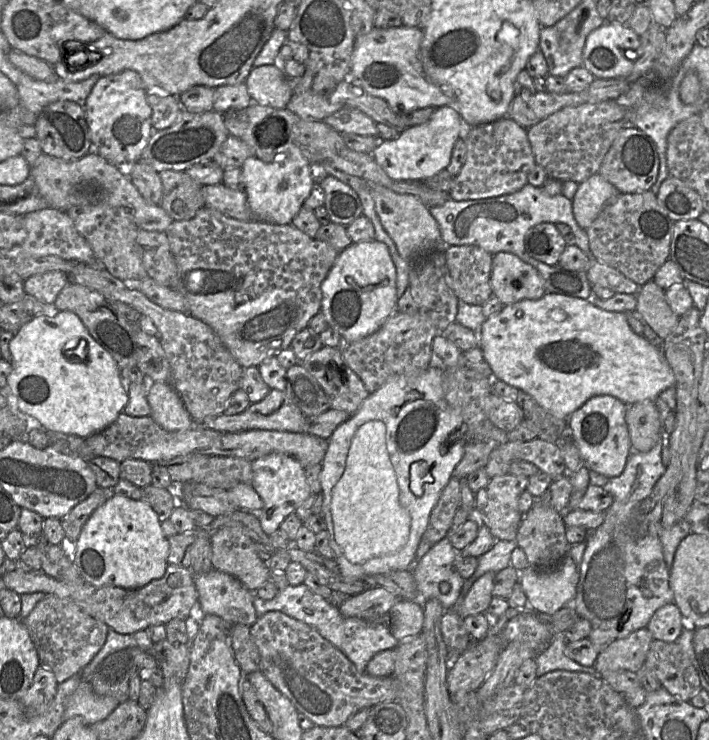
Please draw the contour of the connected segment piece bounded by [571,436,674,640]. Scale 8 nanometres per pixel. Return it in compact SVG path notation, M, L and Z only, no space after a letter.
M662 437L648 452L633 451L628 457L625 469L617 477L611 477L603 486L612 498L612 504L604 512L603 523L588 532L586 548L579 565L579 582L576 596L571 605L581 618L587 619L592 628L607 630L616 640L647 627L654 613L662 606L674 601L670 586L670 569L666 565L662 544L659 538L659 524L639 524L635 518L635 508L652 492L658 480L665 473L662 463Z

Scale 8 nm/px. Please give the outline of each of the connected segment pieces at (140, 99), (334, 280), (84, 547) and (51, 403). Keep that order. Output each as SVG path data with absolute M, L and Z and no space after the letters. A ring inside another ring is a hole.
M124 70L101 77L93 86L85 105L91 139L97 153L110 163L127 168L138 163L154 132L148 91L139 74Z
M372 239L341 251L321 285L321 309L329 327L353 342L377 331L396 312L397 274L388 246Z
M110 494L84 524L74 544L72 563L93 586L140 589L163 577L169 548L158 515L149 504Z
M73 312L34 318L16 333L10 351L12 371L7 393L20 414L38 421L48 433L86 438L112 424L128 403L116 362ZM74 338L87 343L86 351L84 346L75 349L79 351L79 360L73 359L73 349L66 352L66 343Z

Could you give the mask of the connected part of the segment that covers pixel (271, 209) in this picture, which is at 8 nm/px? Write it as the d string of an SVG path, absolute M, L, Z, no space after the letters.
M290 149L278 154L271 163L250 156L242 165L242 174L244 192L254 218L277 225L292 222L309 197L315 183L318 182L315 166L302 155L300 149Z

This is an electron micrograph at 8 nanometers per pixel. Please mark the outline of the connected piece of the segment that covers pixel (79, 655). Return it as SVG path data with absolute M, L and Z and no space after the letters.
M47 594L21 621L37 651L40 666L51 670L62 683L78 673L95 657L106 642L109 627L86 613L75 602Z

